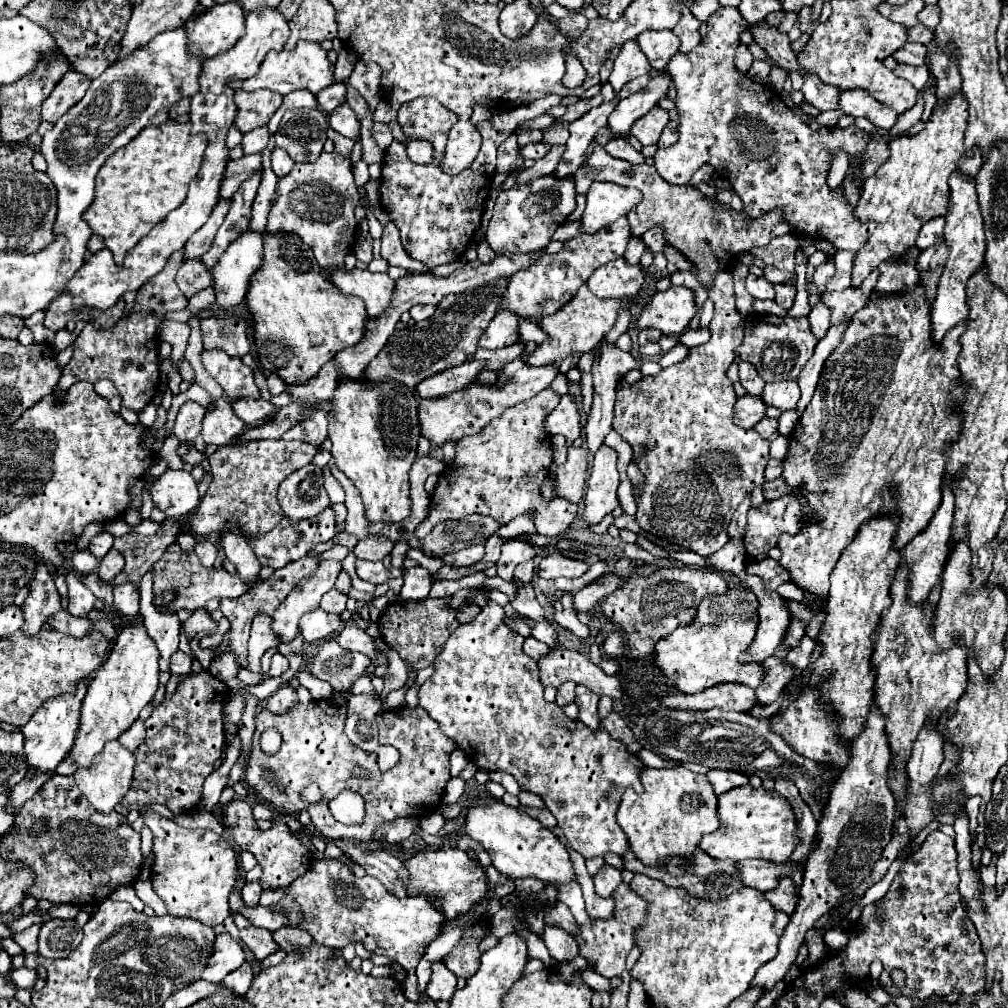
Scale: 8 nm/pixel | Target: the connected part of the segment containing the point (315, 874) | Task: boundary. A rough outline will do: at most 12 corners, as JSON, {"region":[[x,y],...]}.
{"region":[[318,859],[270,905],[318,943],[402,965],[405,997],[444,917]]}

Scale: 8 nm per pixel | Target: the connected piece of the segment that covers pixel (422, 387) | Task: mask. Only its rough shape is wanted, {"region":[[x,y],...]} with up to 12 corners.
{"region":[[466,361],[436,373],[416,387],[420,397],[464,389],[482,371],[482,361]]}

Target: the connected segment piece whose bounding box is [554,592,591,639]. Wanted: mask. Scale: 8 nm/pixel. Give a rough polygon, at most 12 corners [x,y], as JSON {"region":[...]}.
{"region":[[573,595],[561,597],[563,611],[555,611],[560,626],[585,639],[590,628],[579,621],[573,608]]}

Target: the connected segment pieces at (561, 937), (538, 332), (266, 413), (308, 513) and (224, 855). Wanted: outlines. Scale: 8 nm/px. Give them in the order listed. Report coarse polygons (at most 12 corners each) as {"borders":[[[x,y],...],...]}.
{"borders":[[[558,927],[544,929],[544,943],[558,963],[576,959],[578,945]],[[520,319],[524,341],[542,343],[548,335],[540,329],[538,319]],[[258,397],[236,399],[232,409],[248,427],[262,425],[276,411]],[[312,463],[278,487],[284,517],[302,521],[330,505]],[[154,811],[152,885],[168,915],[220,925],[238,873],[214,831]]]}

